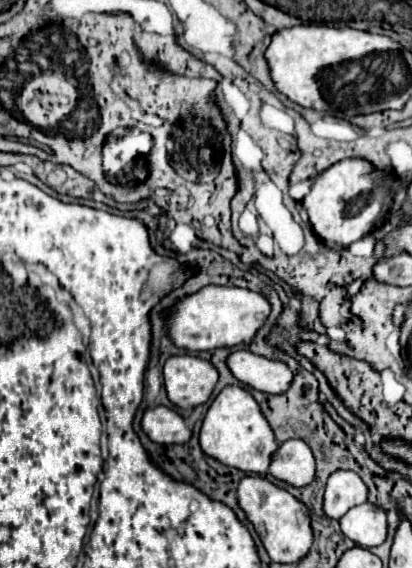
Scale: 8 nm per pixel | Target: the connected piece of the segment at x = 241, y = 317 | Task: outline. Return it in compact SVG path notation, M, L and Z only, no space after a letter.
M206 286L198 294L184 298L178 304L176 316L170 320L170 338L178 348L184 350L214 350L214 348L236 348L250 344L258 330L270 316L270 302L264 294L246 288L224 288Z

